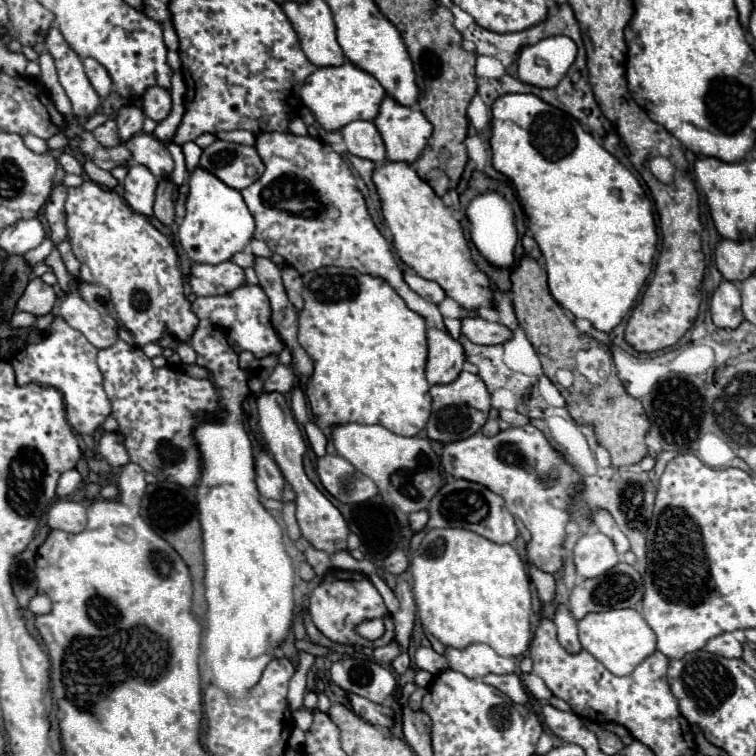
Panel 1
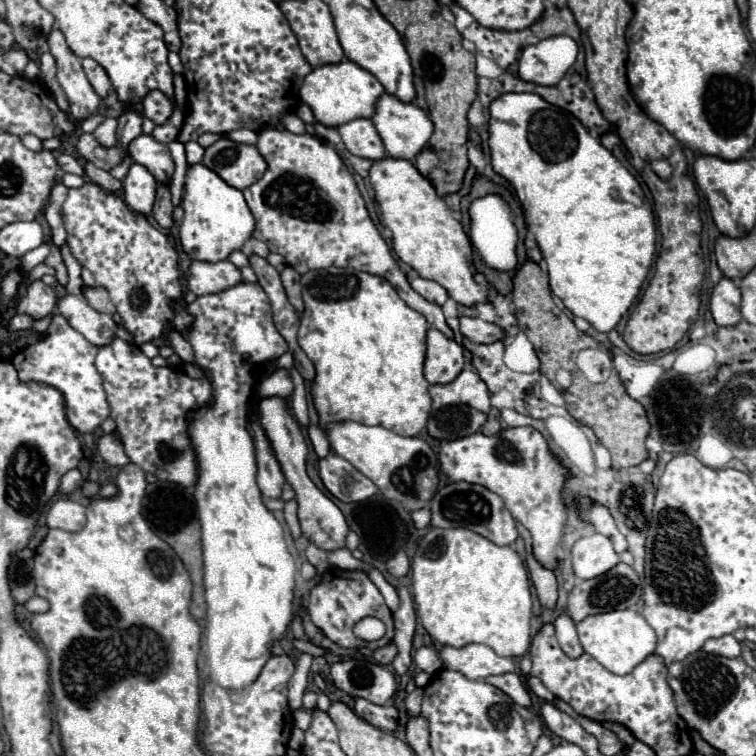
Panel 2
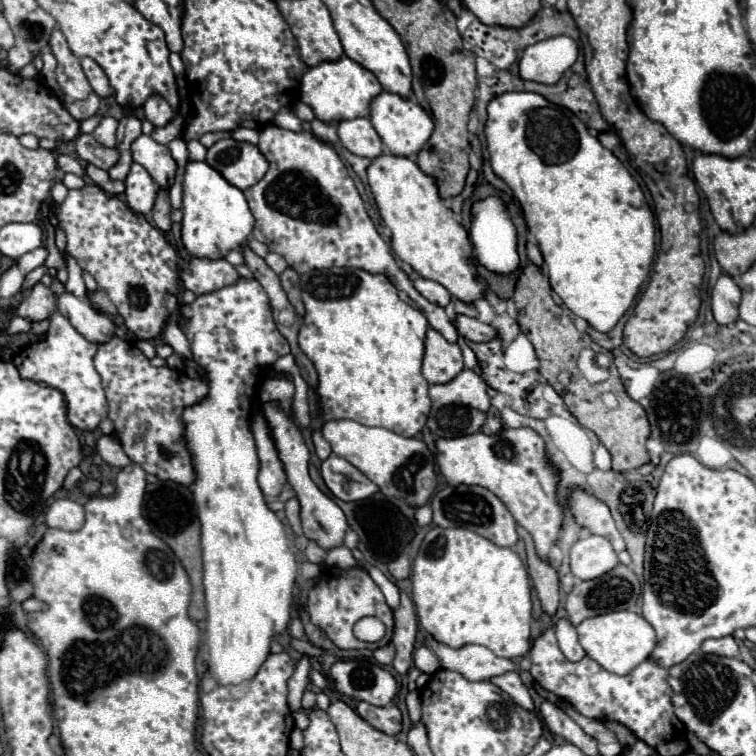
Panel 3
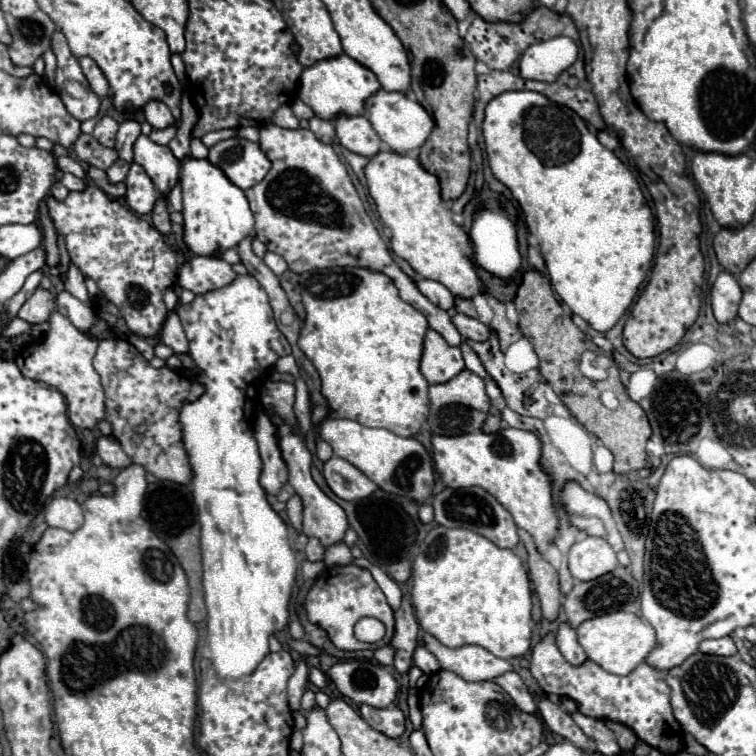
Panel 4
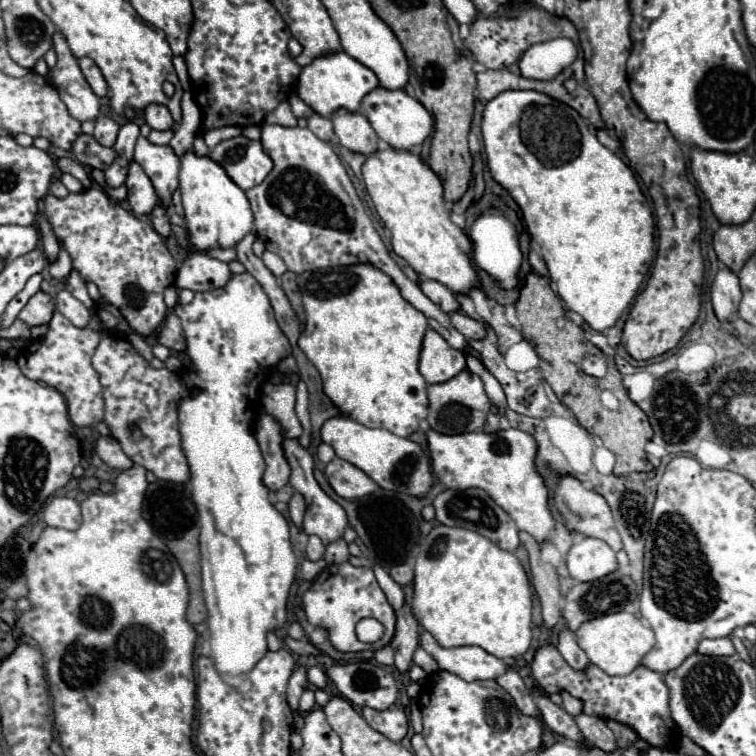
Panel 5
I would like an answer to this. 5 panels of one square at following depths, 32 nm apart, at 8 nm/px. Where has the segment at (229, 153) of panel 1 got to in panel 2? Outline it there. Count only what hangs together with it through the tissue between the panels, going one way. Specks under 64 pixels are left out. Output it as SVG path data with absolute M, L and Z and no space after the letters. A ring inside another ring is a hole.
M226 138L206 148L202 164L238 190L252 186L266 172L266 162L254 146L236 144Z

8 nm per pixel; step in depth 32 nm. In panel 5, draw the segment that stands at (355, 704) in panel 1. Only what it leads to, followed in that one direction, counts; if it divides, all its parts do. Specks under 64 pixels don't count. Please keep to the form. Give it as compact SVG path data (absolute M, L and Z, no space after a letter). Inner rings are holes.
M392 706L388 710L374 710L374 708L362 708L362 716L364 720L378 730L380 734L384 734L386 738L398 742L404 738L404 734L408 732L408 718L404 714L404 710Z

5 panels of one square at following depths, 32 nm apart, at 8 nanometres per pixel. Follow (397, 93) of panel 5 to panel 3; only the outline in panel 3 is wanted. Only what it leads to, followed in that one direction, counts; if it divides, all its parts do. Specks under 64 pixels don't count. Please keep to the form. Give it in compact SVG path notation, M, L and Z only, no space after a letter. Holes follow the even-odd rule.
M382 92L374 98L372 112L368 118L376 128L378 136L382 138L382 142L386 144L388 152L394 156L408 156L408 158L414 156L416 152L420 152L420 148L426 144L426 140L434 130L432 118L416 102L402 100L398 94L390 94L390 92Z

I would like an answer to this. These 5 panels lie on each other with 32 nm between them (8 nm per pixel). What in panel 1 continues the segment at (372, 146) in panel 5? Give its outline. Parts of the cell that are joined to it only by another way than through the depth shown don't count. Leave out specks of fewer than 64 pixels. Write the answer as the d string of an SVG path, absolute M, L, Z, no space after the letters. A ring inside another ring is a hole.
M356 120L356 122L346 124L340 132L344 136L344 142L350 154L372 160L376 164L382 164L386 160L386 148L374 122Z

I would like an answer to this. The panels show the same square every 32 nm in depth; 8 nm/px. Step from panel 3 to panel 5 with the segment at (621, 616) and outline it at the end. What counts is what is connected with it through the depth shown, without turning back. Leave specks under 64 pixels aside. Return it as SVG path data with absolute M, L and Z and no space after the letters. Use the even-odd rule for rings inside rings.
M625 609L584 622L576 630L576 640L580 648L586 652L588 660L612 676L630 674L642 662L642 658L652 650L656 642L654 632L648 626L644 626L642 620L638 620L634 614L626 612Z

